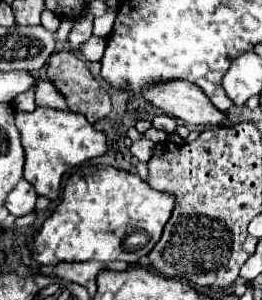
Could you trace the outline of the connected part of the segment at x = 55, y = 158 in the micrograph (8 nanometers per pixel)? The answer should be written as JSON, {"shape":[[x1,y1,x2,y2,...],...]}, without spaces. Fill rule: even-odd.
{"shape":[[36,107,32,113,18,111,16,127,20,131,22,147,26,153,24,179,34,185,38,195,44,195,48,199,58,199,62,175,70,167,106,153,106,135,94,129,80,113]]}

